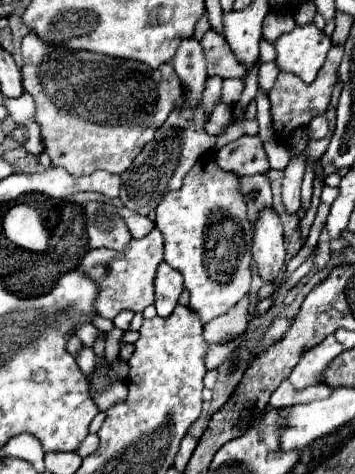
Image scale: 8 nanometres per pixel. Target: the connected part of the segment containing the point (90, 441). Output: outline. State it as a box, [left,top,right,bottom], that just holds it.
[78,435,98,457]

